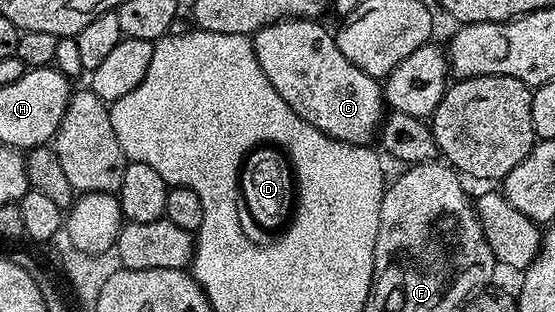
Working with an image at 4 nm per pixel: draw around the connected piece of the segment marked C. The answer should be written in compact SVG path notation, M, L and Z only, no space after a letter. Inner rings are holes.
M300 18L279 20L265 26L253 36L257 62L261 62L265 78L273 82L273 90L277 90L277 94L281 94L285 102L289 102L289 110L309 122L309 126L346 144L370 145L376 139L377 129L385 115L385 97L380 81L365 74L365 70L353 66L353 62L349 62L349 58L341 54L334 35L330 31L327 33L319 23L315 18Z

